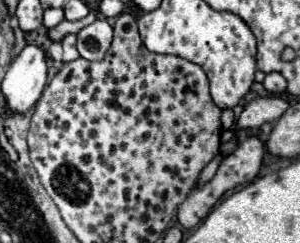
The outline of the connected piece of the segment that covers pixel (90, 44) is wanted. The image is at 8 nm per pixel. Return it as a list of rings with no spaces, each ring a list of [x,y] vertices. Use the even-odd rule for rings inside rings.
[[[97,19],[77,33],[79,55],[87,61],[101,61],[111,45],[113,27],[105,19]]]

